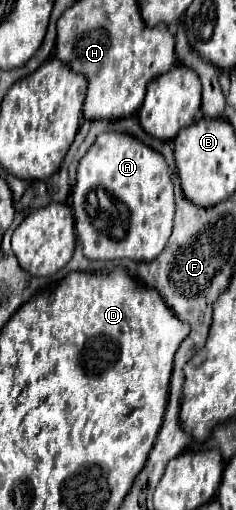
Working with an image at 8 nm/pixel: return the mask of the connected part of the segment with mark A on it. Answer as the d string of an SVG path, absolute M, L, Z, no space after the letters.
M122 132L100 134L80 160L72 192L76 234L90 260L154 260L168 242L174 220L174 184L164 156Z

